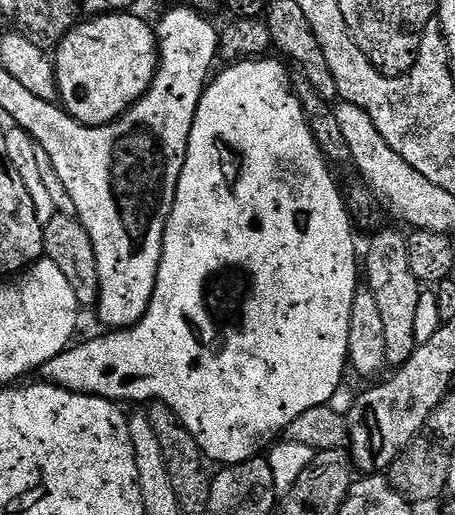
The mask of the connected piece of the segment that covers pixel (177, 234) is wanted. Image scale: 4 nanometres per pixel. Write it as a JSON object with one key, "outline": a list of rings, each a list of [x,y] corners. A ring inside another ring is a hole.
{"outline":[[[254,57],[228,64],[224,68],[226,71],[218,70],[212,76],[201,95],[175,201],[165,226],[161,264],[147,313],[134,327],[113,329],[105,333],[109,335],[97,335],[86,343],[74,342],[63,353],[51,357],[51,361],[39,368],[40,378],[44,382],[54,383],[68,391],[98,395],[122,404],[133,402],[148,405],[156,401],[167,405],[177,414],[179,421],[183,421],[191,437],[195,437],[201,454],[206,460],[213,462],[214,459],[217,465],[242,463],[258,458],[270,446],[271,441],[285,433],[288,426],[307,409],[329,404],[332,394],[343,385],[344,379],[341,378],[345,371],[347,375],[351,301],[355,301],[359,286],[359,247],[357,251],[357,243],[353,240],[354,220],[346,196],[343,191],[341,195],[337,188],[337,183],[329,172],[330,164],[311,133],[309,119],[297,96],[294,80],[289,80],[290,68],[280,58],[269,58],[273,57]]]}

